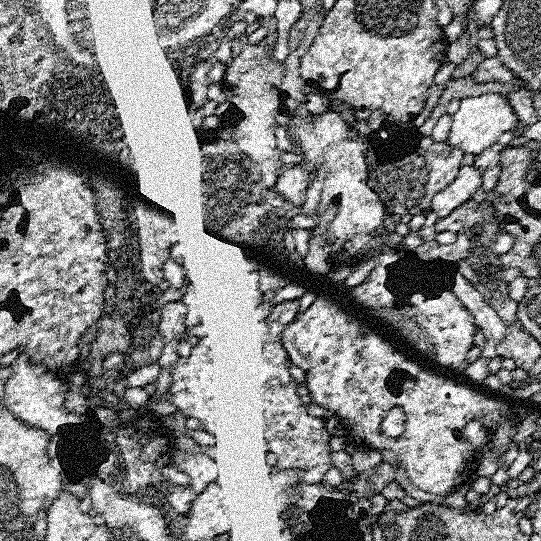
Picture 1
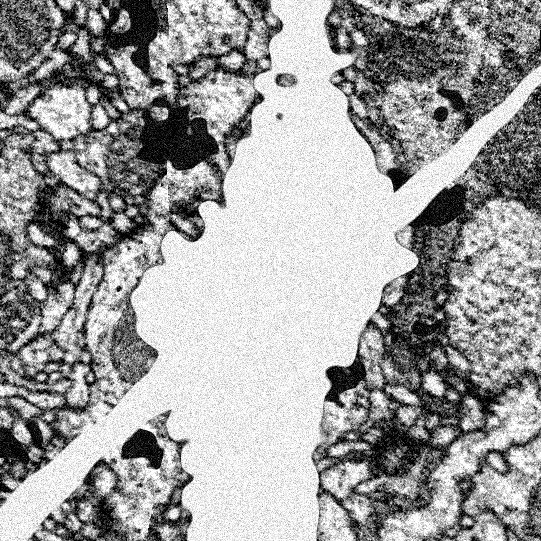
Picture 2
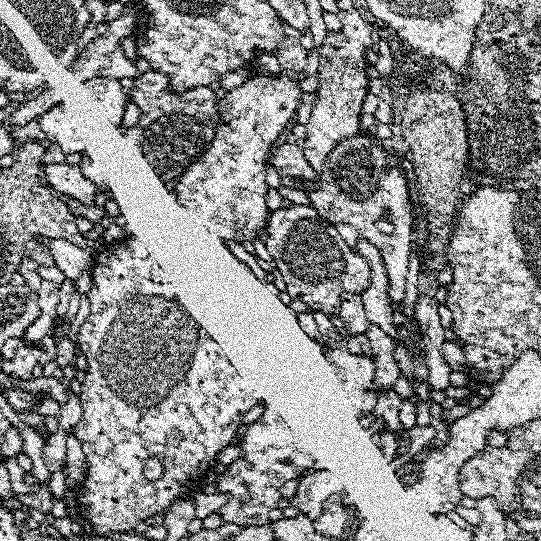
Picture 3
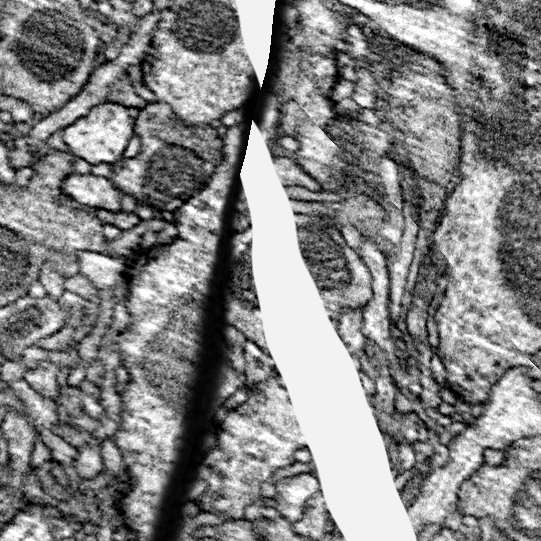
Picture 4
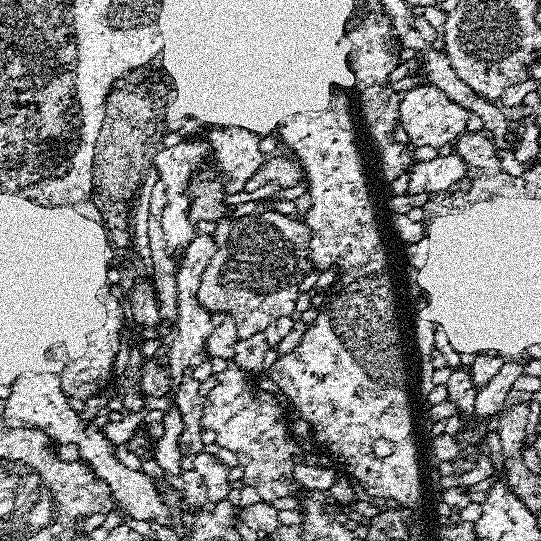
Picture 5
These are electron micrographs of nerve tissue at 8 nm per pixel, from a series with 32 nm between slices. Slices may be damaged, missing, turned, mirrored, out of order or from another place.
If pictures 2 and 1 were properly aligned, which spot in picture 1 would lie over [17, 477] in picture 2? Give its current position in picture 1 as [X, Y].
[536, 456]

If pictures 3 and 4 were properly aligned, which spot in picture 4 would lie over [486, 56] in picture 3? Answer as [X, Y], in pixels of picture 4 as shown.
[479, 41]

